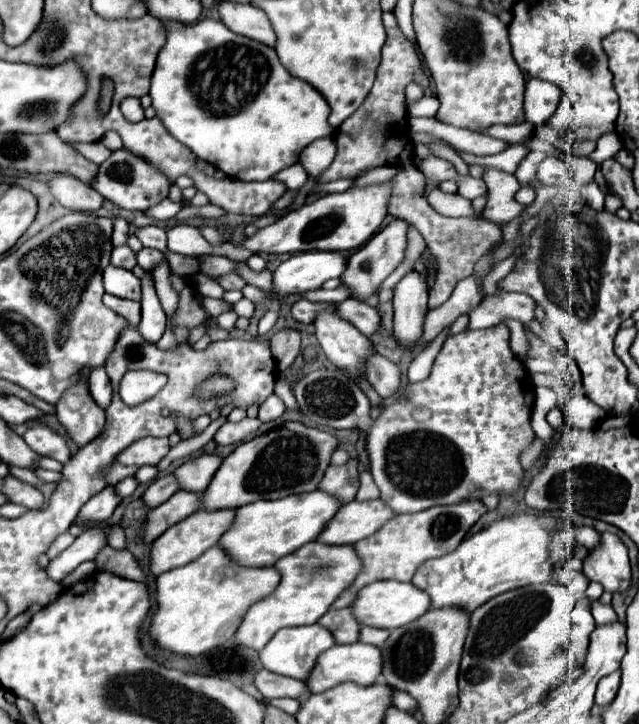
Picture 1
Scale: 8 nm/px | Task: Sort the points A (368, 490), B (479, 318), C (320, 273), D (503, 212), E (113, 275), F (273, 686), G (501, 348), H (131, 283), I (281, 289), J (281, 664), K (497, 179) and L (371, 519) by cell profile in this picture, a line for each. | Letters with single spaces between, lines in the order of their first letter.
A
B
C I
D K
E H
F
G
J
L

